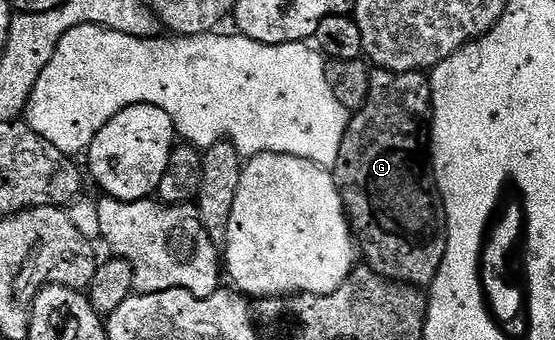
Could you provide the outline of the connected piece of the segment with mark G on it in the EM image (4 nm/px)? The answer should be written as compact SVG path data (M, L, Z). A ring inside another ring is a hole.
M373 69L372 79L370 80L370 92L366 96L366 104L362 104L362 108L355 111L347 119L344 135L342 136L342 148L338 148L338 160L336 161L336 165L331 167L330 170L332 179L336 181L336 187L344 201L344 211L348 214L348 225L352 227L353 235L360 241L358 246L359 253L361 255L372 253L370 269L375 274L379 274L380 277L388 279L389 282L399 282L413 288L431 287L434 276L440 271L440 265L448 247L448 221L444 219L444 204L440 201L440 196L436 188L436 180L432 177L430 154L425 149L430 142L431 121L432 84L427 73L411 70L405 74L393 74L391 70Z

